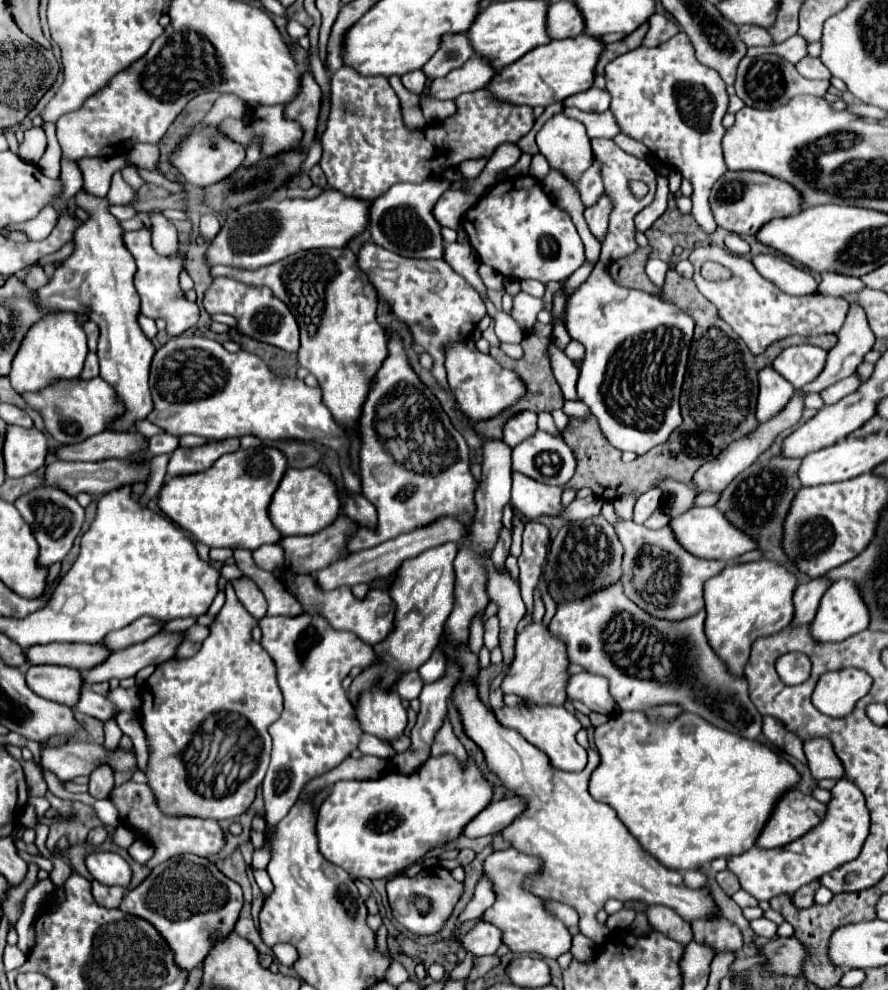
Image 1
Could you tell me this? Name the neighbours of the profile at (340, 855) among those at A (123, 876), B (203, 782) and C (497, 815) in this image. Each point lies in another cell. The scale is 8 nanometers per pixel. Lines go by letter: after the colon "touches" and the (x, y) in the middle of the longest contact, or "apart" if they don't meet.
A: apart
B: apart
C: touches (475, 817)

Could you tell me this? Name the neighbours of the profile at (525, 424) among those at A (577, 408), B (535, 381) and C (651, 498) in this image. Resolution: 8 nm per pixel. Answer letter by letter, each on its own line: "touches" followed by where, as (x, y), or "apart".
A: apart
B: touches (530, 411)
C: apart

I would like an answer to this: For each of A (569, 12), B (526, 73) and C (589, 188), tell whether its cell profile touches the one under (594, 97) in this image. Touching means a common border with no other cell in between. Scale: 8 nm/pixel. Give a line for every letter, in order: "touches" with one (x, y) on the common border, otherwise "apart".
A: apart
B: touches (577, 93)
C: apart

